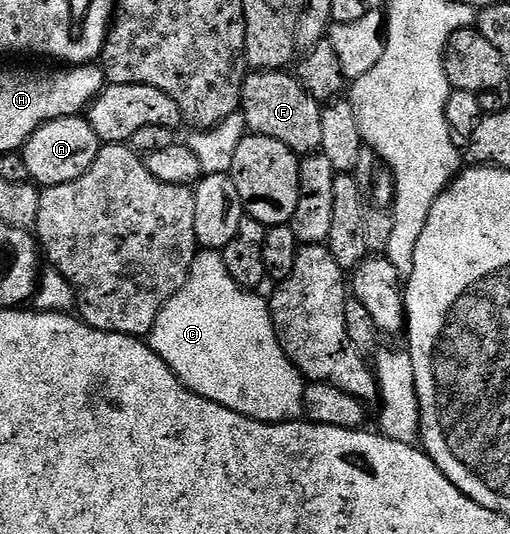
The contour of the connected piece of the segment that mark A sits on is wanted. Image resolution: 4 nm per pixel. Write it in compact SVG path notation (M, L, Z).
M83 115L63 116L42 125L29 138L22 149L26 162L29 181L44 188L53 188L66 182L74 182L94 166L94 158L98 158L102 142L98 134L90 126L90 122Z

